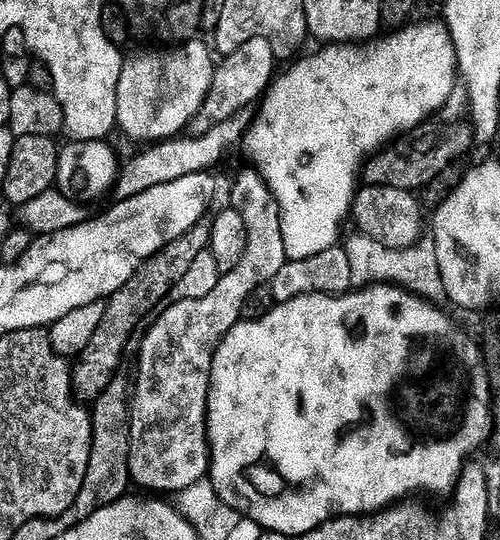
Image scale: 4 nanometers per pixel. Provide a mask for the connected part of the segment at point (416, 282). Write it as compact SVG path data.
M422 238L421 242L407 249L391 249L379 241L372 243L344 244L347 261L351 261L351 281L353 287L364 289L374 285L392 285L402 291L410 291L428 303L445 305L449 303L449 294L443 285L443 273L439 273L439 257L433 259L436 251L432 238Z

